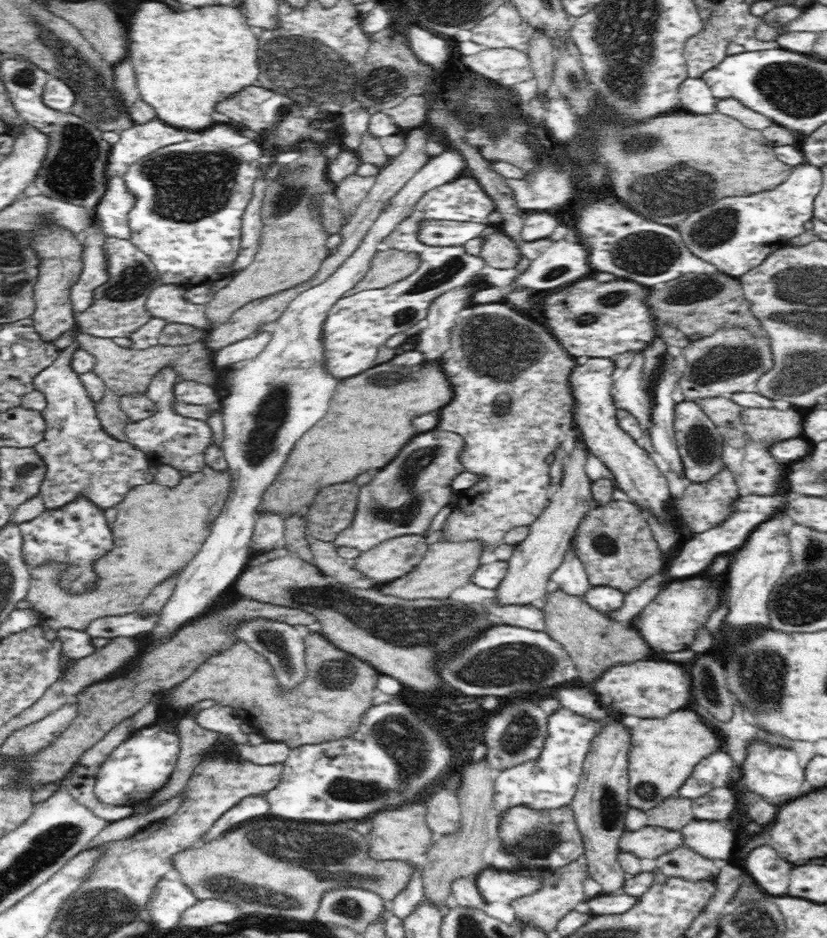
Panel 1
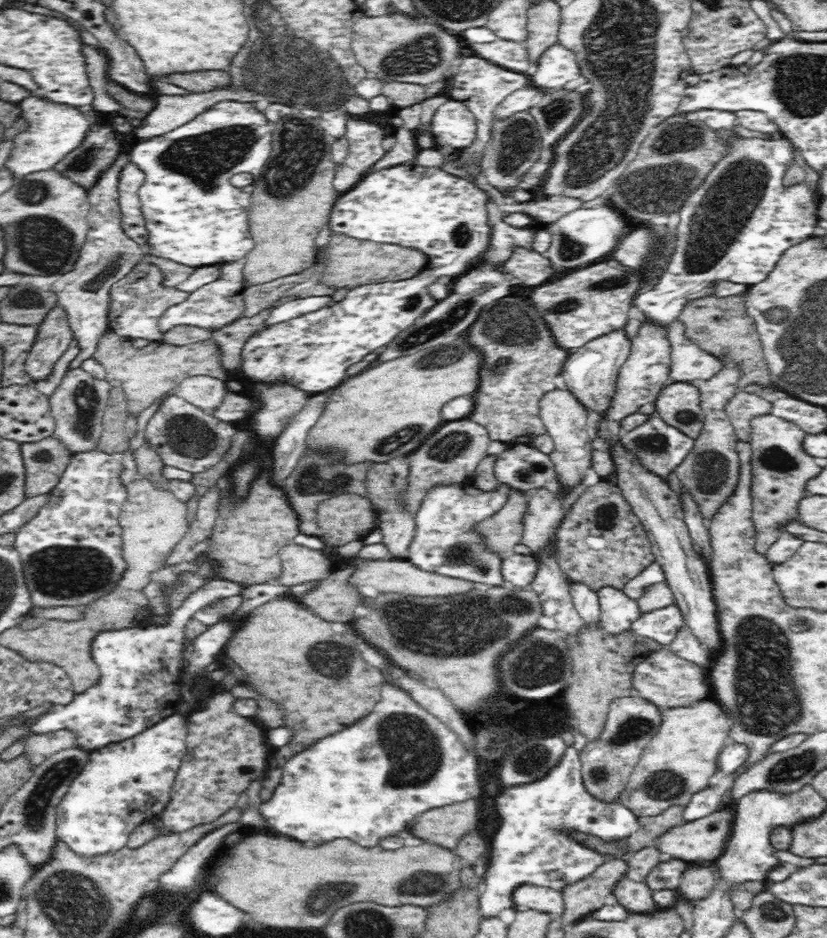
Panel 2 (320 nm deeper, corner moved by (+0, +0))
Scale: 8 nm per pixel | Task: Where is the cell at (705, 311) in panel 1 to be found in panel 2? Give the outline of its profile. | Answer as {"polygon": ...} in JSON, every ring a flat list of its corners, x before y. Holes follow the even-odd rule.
{"polygon":[[745,295,709,297,691,300,684,305,679,319,685,324,686,336,702,350,721,358,740,371,740,376,756,380,766,374,766,386,771,384,769,368,764,363,763,346,757,331,757,324,745,308],[766,370,766,372,764,372]]}

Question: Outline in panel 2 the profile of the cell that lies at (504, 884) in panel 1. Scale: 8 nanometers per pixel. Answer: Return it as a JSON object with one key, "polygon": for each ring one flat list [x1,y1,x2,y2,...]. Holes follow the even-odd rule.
{"polygon":[[522,885,515,888,513,904,514,908,520,912,536,909,537,912,551,914,552,918,560,918,566,912,562,892,534,885]]}

